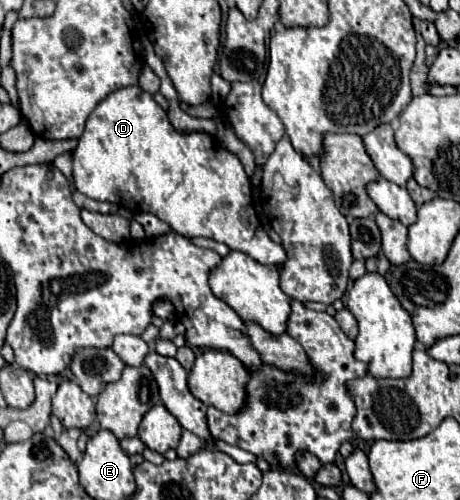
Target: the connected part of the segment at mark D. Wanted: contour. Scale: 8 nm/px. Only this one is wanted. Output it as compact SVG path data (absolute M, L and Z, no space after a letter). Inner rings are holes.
M141 87L117 89L93 109L85 133L79 137L79 145L73 151L73 179L79 193L95 201L117 203L131 213L153 213L183 237L215 239L229 249L243 251L263 265L283 265L287 259L285 249L269 239L257 219L251 183L241 161L207 133L177 133L153 95L145 93Z

